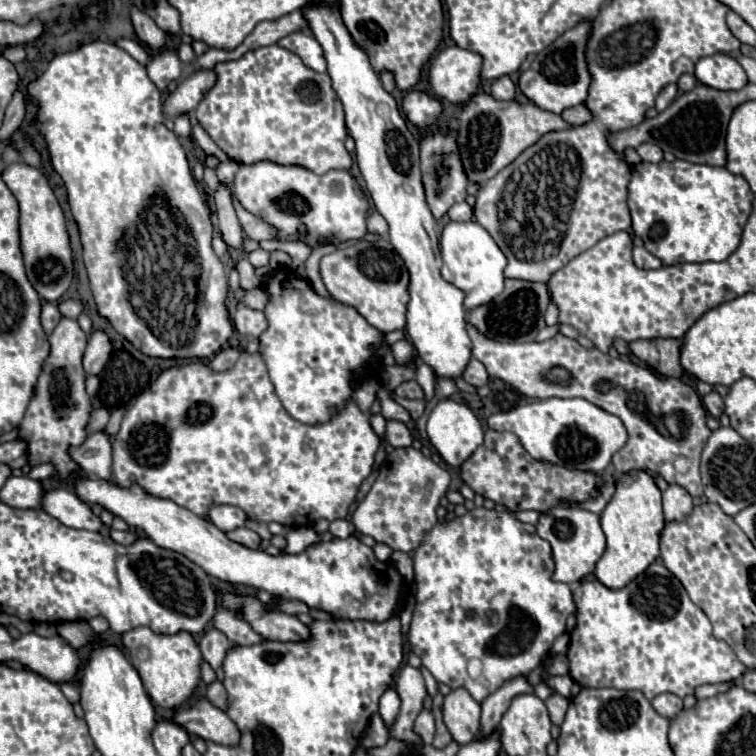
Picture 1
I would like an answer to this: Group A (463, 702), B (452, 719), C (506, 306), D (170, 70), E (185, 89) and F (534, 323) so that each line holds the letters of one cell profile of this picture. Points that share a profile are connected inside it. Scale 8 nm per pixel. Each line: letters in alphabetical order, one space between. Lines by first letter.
A B
C F
D
E

